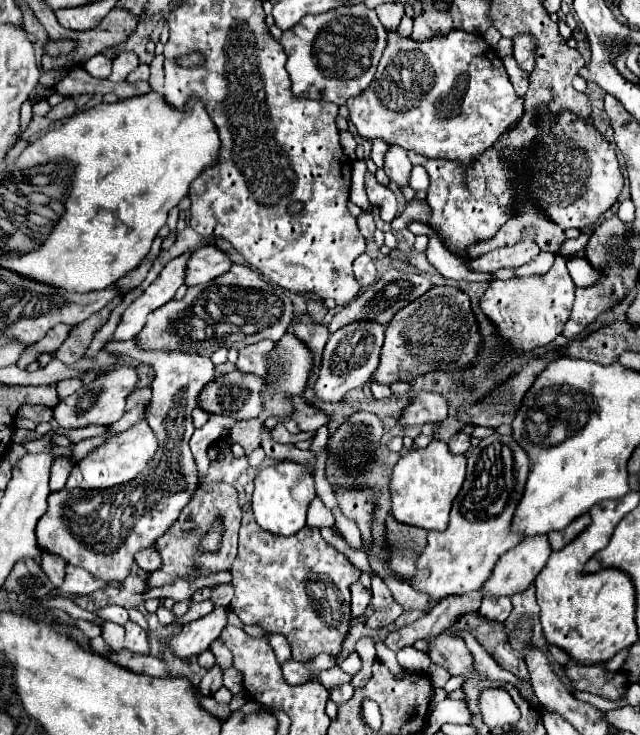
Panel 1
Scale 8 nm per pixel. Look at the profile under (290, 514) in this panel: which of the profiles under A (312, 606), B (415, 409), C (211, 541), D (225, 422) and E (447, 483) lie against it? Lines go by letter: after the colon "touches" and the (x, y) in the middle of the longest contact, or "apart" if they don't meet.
A: touches (267, 529)
B: apart
C: apart
D: apart
E: apart

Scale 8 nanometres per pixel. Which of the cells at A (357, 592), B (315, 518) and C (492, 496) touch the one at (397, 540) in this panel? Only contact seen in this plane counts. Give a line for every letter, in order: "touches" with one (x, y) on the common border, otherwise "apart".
A: apart
B: apart
C: touches (419, 555)

